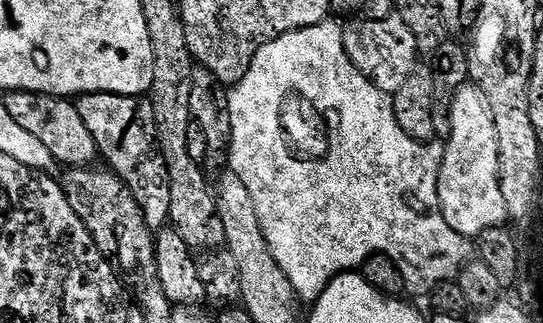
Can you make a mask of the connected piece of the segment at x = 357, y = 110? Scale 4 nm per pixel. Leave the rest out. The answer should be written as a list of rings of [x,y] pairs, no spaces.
[[[327,18],[310,28],[298,29],[284,33],[282,36],[263,45],[254,56],[251,66],[241,82],[231,89],[228,96],[228,111],[231,114],[231,144],[228,149],[230,156],[229,171],[238,176],[242,184],[250,191],[250,198],[254,201],[254,210],[258,213],[258,220],[262,224],[262,232],[266,236],[266,244],[278,260],[278,268],[286,272],[290,284],[294,288],[301,303],[314,304],[322,296],[322,292],[340,274],[355,271],[371,256],[371,254],[385,254],[398,264],[398,272],[402,272],[402,280],[409,291],[424,294],[443,282],[457,277],[469,261],[469,239],[450,228],[446,224],[444,213],[440,211],[440,197],[438,196],[438,180],[440,179],[440,165],[444,159],[445,143],[433,140],[427,144],[415,142],[398,124],[394,116],[391,97],[383,94],[358,67],[352,63],[345,50],[344,26]]]

